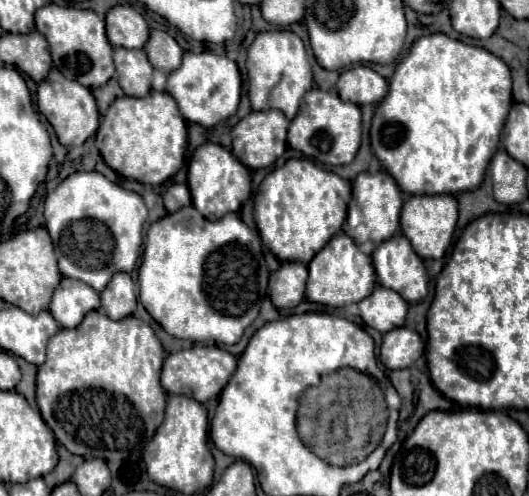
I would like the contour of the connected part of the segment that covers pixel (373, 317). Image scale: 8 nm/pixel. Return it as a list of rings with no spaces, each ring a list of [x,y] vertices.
[[[377,285],[373,293],[359,303],[359,313],[366,326],[377,329],[379,333],[387,333],[405,323],[407,303],[399,293]]]

